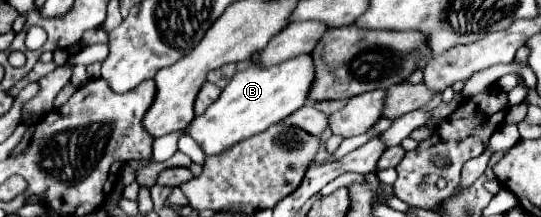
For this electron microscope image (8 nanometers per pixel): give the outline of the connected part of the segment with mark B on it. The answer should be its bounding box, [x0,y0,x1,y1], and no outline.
[189,53,315,155]

